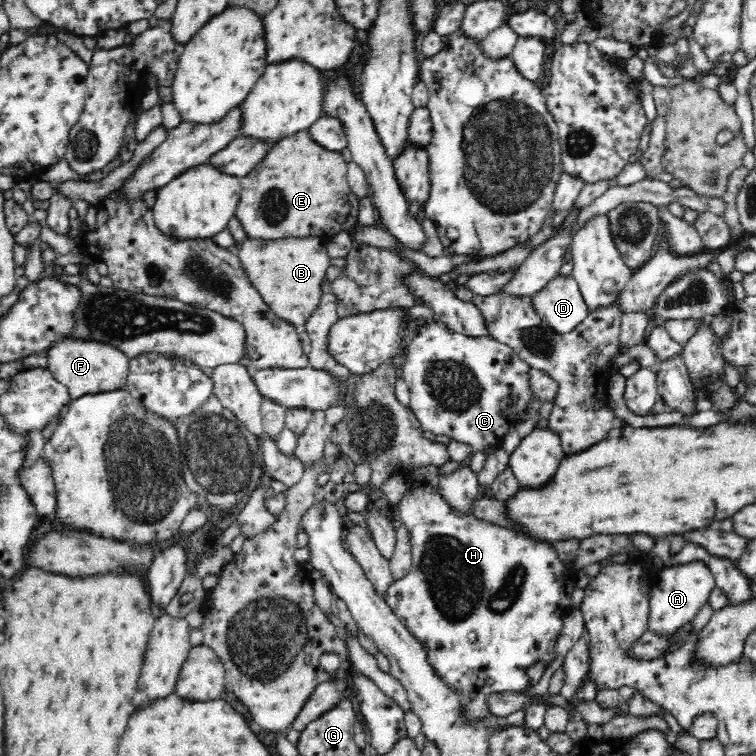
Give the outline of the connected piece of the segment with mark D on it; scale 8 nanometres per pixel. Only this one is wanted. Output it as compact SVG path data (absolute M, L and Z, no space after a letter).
M558 276L542 287L532 302L541 321L562 336L572 332L590 312L579 285L572 277Z

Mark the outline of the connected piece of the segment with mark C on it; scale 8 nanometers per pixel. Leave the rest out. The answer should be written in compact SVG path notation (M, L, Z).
M440 322L423 323L419 329L418 334L408 344L406 351L406 358L404 358L404 364L402 364L402 379L406 381L410 390L410 409L419 420L424 430L433 433L435 435L450 436L450 438L466 444L471 447L474 452L483 451L486 453L490 448L496 449L500 446L502 438L510 432L512 426L524 422L522 418L526 416L528 412L528 406L534 402L535 392L532 389L531 384L531 365L528 361L525 361L519 352L516 352L515 348L509 347L508 344L496 340L490 334L482 336L468 336L462 333L452 332L446 325Z

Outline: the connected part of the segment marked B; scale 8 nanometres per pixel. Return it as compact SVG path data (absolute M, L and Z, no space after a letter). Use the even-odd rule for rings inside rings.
M247 234L235 244L235 251L254 288L276 315L302 328L323 295L321 285L330 266L331 258L321 238L289 236L266 240Z

